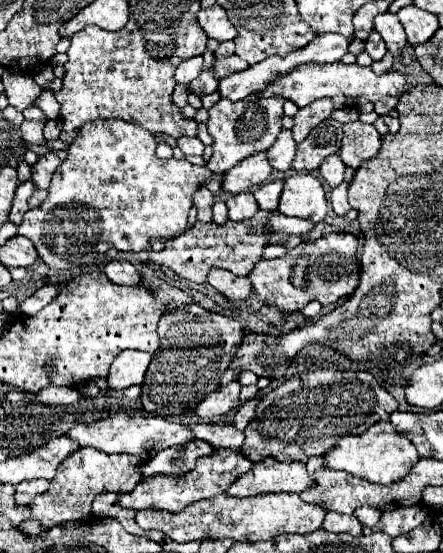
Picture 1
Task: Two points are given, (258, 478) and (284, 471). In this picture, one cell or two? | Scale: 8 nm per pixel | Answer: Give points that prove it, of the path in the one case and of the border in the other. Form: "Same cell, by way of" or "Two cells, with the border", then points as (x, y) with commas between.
Same cell, by way of (271, 472)

